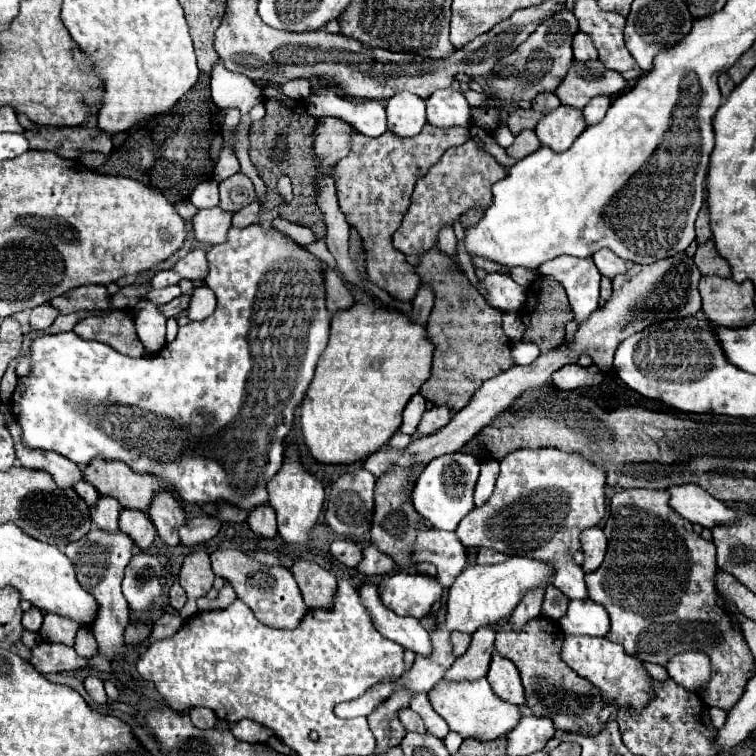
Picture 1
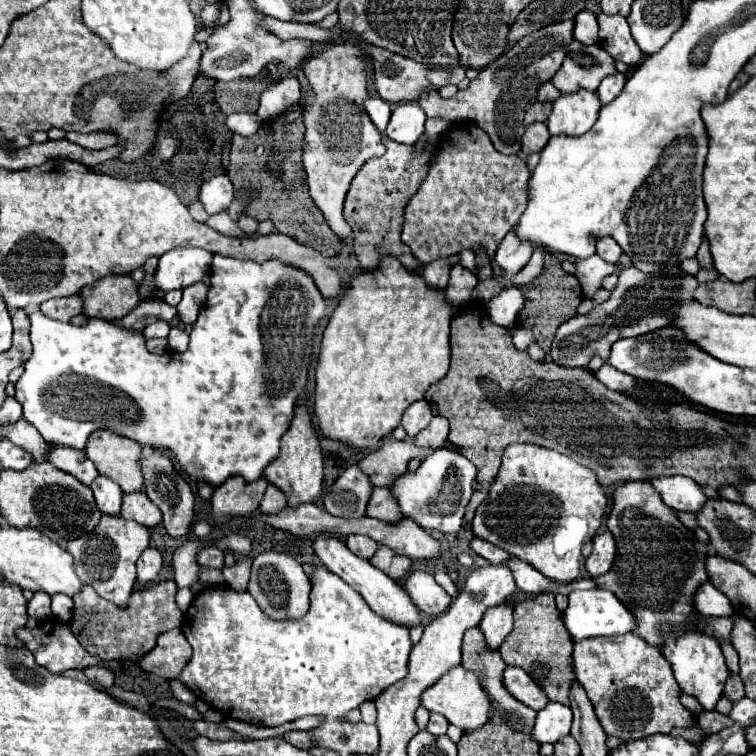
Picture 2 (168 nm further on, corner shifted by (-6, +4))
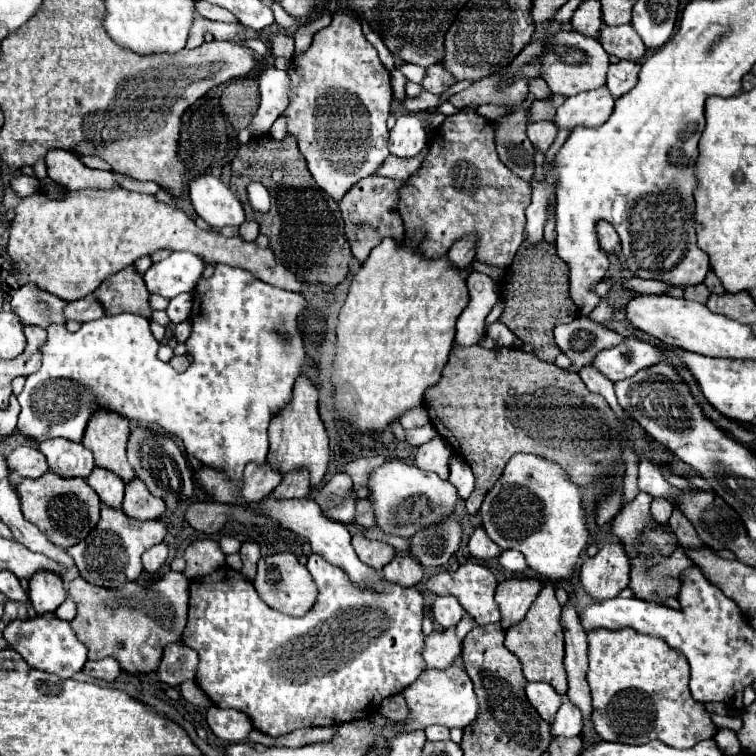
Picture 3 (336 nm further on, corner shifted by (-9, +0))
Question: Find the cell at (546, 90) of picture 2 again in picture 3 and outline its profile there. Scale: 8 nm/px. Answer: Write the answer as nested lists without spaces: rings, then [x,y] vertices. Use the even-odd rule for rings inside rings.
[[[530,79],[530,93],[536,97],[536,99],[548,99],[552,95],[550,87],[546,85],[544,79]]]

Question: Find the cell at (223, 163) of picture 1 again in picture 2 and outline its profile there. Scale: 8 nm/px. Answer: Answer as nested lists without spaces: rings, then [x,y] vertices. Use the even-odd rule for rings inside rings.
[[[233,113],[227,117],[227,127],[235,134],[253,135],[261,127],[261,119],[255,113]]]

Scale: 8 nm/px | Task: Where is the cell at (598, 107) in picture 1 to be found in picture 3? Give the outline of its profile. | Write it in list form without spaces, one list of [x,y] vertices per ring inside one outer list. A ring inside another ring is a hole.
[[[618,61],[608,69],[606,85],[614,99],[622,97],[636,85],[638,71],[640,71],[640,63],[636,63],[636,61]]]

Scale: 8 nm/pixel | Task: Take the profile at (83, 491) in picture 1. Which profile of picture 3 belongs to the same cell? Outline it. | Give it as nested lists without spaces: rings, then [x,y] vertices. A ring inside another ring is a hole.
[[[46,439],[34,441],[38,451],[44,453],[50,471],[60,477],[82,477],[86,479],[94,471],[92,451],[82,443],[66,441],[66,439]]]

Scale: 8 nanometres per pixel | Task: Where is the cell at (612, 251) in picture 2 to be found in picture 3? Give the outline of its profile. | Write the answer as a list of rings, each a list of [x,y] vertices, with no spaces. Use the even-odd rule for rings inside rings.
[[[598,221],[596,229],[598,229],[600,247],[602,247],[606,253],[614,253],[616,247],[620,245],[620,239],[618,239],[614,227],[610,227],[610,223],[606,223],[606,221]]]

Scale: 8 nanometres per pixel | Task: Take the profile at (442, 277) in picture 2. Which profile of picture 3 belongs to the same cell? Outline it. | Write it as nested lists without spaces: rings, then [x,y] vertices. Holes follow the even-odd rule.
[[[466,237],[466,239],[460,239],[452,245],[452,249],[448,251],[448,259],[452,263],[452,267],[456,269],[466,269],[472,259],[474,259],[474,239]]]

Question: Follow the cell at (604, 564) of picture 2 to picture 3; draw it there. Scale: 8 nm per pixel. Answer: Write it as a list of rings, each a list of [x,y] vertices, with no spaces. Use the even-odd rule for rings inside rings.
[[[620,543],[604,545],[596,557],[590,557],[580,567],[580,581],[592,599],[616,597],[628,585],[628,557]]]

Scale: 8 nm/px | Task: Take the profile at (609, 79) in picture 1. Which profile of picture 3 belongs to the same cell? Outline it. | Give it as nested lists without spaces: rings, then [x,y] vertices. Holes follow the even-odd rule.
[[[558,31],[554,35],[548,35],[542,55],[542,79],[548,83],[552,93],[570,97],[580,91],[590,91],[596,87],[602,87],[606,83],[606,71],[610,67],[610,57],[606,51],[602,51],[602,45],[592,39],[578,35],[576,31]]]

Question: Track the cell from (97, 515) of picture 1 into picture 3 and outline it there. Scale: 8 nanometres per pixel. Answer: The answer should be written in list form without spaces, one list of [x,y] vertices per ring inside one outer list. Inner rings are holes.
[[[96,467],[94,473],[86,479],[86,483],[98,493],[100,501],[112,509],[120,509],[122,507],[122,499],[124,499],[124,481],[120,477],[116,477],[114,473]]]

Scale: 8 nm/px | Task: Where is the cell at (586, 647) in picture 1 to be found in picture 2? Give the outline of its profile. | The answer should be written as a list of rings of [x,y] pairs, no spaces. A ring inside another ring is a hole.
[[[635,633],[577,641],[573,667],[607,735],[629,743],[655,733],[671,733],[675,727],[687,729],[697,725],[693,713],[679,701],[681,689],[673,677],[671,663],[665,663],[659,647],[649,645]]]

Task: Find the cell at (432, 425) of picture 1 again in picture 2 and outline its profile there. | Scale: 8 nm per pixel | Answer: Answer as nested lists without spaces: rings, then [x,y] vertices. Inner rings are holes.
[[[435,415],[429,423],[429,427],[415,437],[417,447],[429,447],[429,449],[443,449],[447,445],[447,433],[449,433],[449,423],[441,415]]]

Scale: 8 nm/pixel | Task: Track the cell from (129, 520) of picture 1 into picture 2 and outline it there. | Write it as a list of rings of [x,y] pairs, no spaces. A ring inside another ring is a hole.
[[[135,491],[135,493],[123,495],[121,517],[133,519],[145,527],[155,527],[161,521],[161,511],[155,503],[151,503],[145,491]]]

